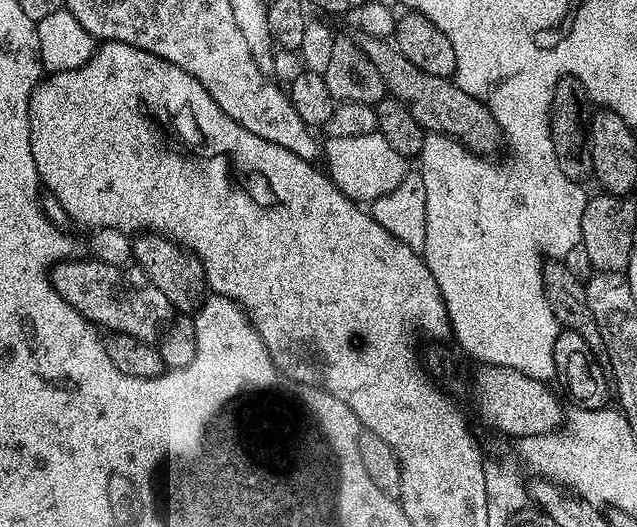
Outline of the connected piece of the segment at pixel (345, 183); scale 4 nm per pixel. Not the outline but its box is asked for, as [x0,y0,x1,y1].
[324,132,408,202]

